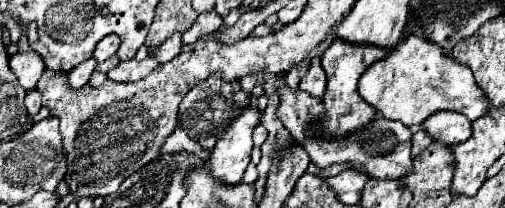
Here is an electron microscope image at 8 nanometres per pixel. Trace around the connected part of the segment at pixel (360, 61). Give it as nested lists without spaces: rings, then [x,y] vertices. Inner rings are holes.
[[[335,40],[323,54],[321,62],[327,74],[327,90],[323,96],[323,104],[325,104],[325,118],[313,128],[321,138],[341,138],[351,134],[353,130],[359,130],[359,126],[365,126],[367,122],[371,122],[377,112],[371,110],[371,106],[357,94],[357,82],[361,78],[361,74],[377,60],[385,58],[385,54],[389,54],[383,48],[377,46],[355,46],[349,42],[341,42]]]

